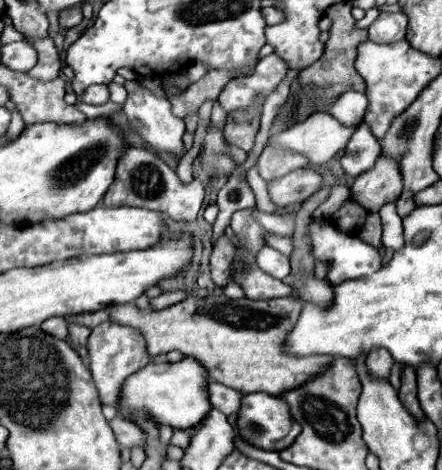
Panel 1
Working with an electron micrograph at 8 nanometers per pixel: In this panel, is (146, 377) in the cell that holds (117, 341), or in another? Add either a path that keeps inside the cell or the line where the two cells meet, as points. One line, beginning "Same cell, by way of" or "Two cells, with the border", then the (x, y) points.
Two cells, with the border (120, 413), (119, 398), (124, 381), (153, 360)

